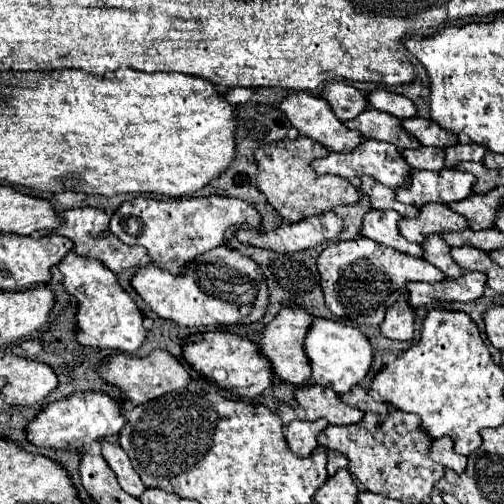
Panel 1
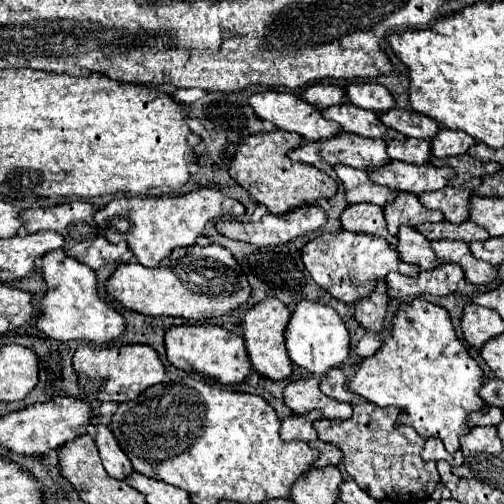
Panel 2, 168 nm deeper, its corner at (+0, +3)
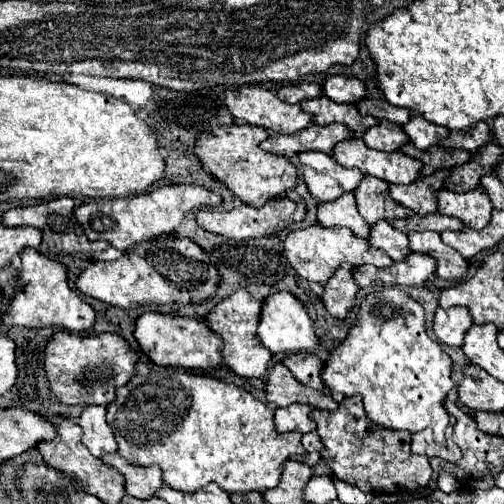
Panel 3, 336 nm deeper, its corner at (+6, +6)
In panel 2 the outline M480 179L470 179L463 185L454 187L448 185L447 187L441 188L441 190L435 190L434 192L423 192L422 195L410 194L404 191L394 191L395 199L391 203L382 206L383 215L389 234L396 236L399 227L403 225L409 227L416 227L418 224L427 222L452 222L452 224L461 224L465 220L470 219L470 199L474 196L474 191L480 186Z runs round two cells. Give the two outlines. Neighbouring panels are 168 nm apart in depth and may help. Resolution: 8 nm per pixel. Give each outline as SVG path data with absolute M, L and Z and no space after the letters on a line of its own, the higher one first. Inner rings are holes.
M470 179L458 187L448 185L434 192L423 192L422 195L417 195L417 199L429 210L442 212L444 221L461 224L470 219L470 199L480 186L480 181Z
M394 191L394 193L395 199L391 203L382 206L387 230L392 236L396 236L399 227L403 225L416 227L418 224L427 222L437 223L444 221L442 212L429 210L421 204L415 194L404 191Z

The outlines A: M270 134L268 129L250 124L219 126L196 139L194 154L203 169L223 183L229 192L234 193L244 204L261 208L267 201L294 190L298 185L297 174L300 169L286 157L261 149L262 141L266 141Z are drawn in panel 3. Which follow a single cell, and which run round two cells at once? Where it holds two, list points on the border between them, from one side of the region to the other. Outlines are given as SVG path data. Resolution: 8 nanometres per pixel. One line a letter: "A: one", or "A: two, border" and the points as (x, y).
A: one

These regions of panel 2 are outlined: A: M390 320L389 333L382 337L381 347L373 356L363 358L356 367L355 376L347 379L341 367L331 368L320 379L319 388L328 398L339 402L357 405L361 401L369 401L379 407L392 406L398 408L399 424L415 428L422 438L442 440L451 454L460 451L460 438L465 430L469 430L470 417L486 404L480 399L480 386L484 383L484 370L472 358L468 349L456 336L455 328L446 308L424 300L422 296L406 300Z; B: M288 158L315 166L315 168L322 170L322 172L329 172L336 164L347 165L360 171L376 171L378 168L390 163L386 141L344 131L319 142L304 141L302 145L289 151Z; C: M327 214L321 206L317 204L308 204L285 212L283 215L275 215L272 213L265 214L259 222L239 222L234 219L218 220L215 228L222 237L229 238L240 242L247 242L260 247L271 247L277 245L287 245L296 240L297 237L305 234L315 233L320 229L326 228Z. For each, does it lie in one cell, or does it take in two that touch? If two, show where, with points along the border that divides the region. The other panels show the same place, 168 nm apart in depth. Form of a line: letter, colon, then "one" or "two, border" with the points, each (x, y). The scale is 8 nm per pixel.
A: two, border (348, 379), (345, 386), (363, 399)
B: one
C: one

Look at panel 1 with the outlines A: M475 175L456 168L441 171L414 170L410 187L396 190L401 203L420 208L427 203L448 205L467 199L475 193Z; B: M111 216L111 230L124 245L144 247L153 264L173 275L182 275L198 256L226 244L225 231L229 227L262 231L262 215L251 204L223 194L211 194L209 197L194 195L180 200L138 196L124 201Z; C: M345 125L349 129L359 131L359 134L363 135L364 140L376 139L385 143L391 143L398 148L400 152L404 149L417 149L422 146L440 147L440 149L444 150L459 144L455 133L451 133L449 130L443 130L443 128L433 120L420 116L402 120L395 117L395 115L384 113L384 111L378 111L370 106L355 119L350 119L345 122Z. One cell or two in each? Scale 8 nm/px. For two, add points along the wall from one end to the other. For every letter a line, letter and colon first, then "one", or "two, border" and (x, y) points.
A: one
B: one
C: two, border (402, 120), (401, 124), (421, 146)

